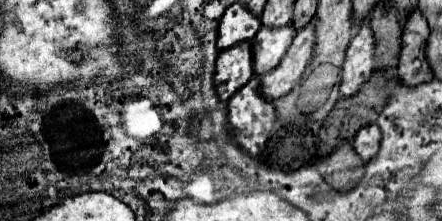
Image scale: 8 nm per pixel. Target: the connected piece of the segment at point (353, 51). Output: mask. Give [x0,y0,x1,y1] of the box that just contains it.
[341,20,375,96]

